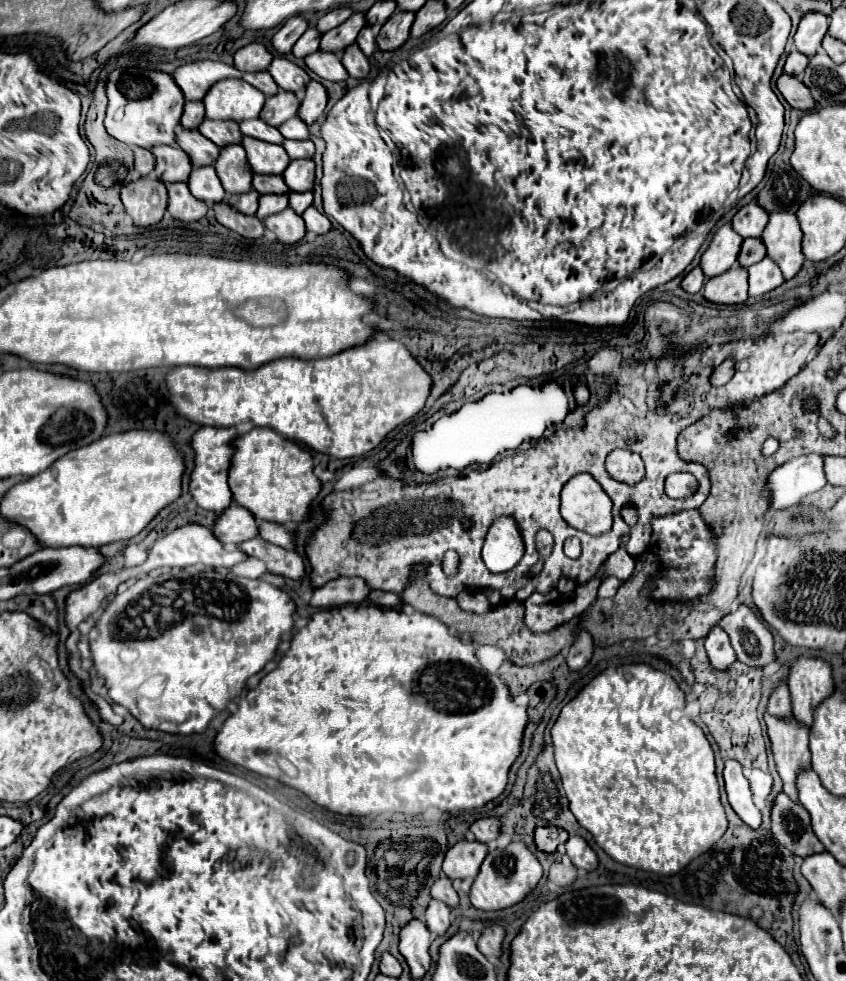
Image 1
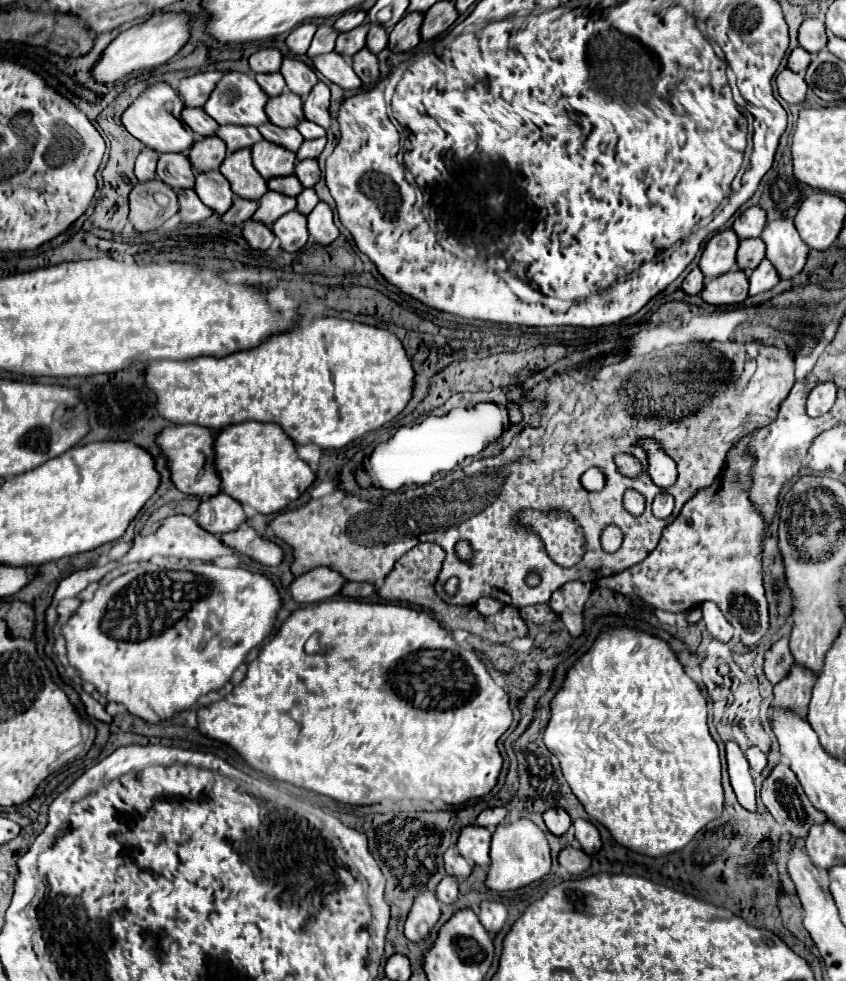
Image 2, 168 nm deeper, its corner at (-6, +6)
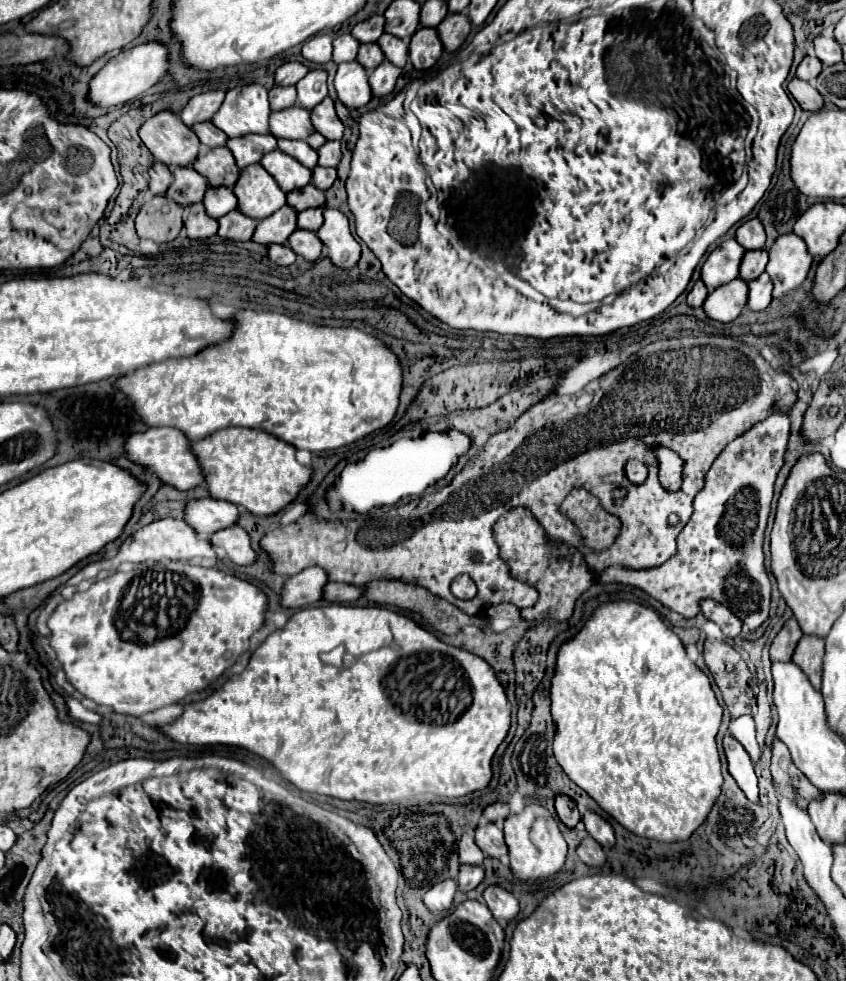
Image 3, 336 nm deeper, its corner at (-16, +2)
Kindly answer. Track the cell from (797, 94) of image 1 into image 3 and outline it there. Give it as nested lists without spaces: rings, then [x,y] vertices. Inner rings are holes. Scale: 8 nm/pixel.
[[[792,78],[788,82],[788,90],[790,94],[794,96],[794,100],[800,104],[802,110],[810,110],[810,112],[816,112],[824,106],[824,100],[820,96],[820,92],[816,88],[812,88],[808,82],[804,80],[798,80],[798,78]]]

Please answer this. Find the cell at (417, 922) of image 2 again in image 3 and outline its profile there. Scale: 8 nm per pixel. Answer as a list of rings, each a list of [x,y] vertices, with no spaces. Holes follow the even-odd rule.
[[[444,880],[424,894],[424,904],[430,912],[446,912],[452,906],[454,894],[456,894],[456,882]]]

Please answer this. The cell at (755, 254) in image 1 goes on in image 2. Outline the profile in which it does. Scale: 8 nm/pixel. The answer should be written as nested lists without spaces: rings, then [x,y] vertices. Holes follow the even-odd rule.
[[[760,238],[740,240],[738,254],[736,254],[738,268],[742,268],[742,270],[754,270],[764,260],[764,250],[766,250],[766,246],[762,244]]]

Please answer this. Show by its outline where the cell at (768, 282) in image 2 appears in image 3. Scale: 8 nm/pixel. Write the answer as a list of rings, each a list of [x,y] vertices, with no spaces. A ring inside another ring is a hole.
[[[764,272],[760,274],[756,280],[748,282],[748,308],[758,312],[758,310],[766,310],[768,304],[772,302],[772,280],[770,276]]]

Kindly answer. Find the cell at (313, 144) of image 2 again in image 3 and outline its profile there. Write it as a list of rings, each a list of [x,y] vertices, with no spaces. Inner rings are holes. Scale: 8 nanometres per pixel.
[[[332,140],[318,148],[318,166],[336,166],[340,162],[340,142]]]

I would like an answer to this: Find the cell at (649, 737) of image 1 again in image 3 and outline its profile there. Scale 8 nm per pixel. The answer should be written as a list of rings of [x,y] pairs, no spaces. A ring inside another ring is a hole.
[[[612,602],[600,606],[594,616],[586,622],[584,630],[580,630],[570,642],[562,644],[558,652],[556,662],[556,674],[550,688],[552,698],[552,718],[556,724],[556,736],[554,736],[554,758],[562,766],[562,770],[568,774],[572,782],[576,782],[582,790],[588,792],[596,800],[596,804],[610,814],[618,824],[622,824],[626,830],[630,830],[636,836],[658,840],[658,842],[682,842],[688,840],[700,824],[708,818],[708,812],[712,810],[712,804],[716,804],[716,796],[720,796],[720,788],[724,784],[722,778],[722,764],[720,754],[716,746],[716,732],[720,728],[722,720],[722,708],[716,700],[716,694],[710,686],[708,676],[688,660],[686,650],[680,642],[680,638],[660,620],[660,616],[642,604],[636,602]]]

